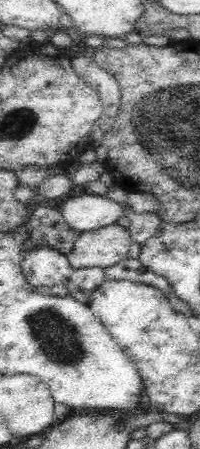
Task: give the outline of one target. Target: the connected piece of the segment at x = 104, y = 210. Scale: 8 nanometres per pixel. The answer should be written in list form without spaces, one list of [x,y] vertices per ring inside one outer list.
[[[97,194],[68,198],[61,209],[66,224],[79,233],[114,225],[120,218],[127,217],[122,205]]]

